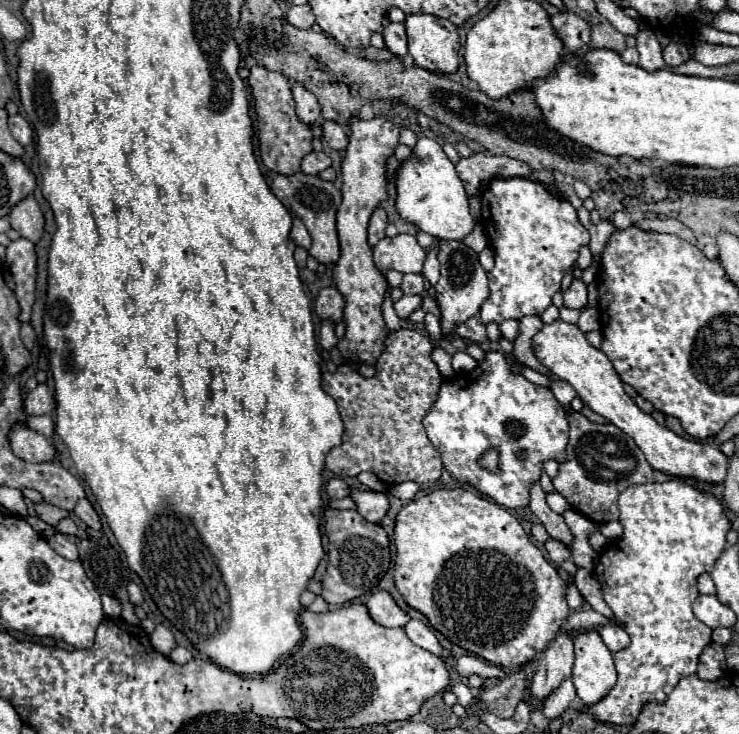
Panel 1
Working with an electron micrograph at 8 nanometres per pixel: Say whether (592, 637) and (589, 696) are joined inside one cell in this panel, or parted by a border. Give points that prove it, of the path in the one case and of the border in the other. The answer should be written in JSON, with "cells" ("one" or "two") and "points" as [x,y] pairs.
{"cells":"one","points":[[591,663],[598,691]]}

